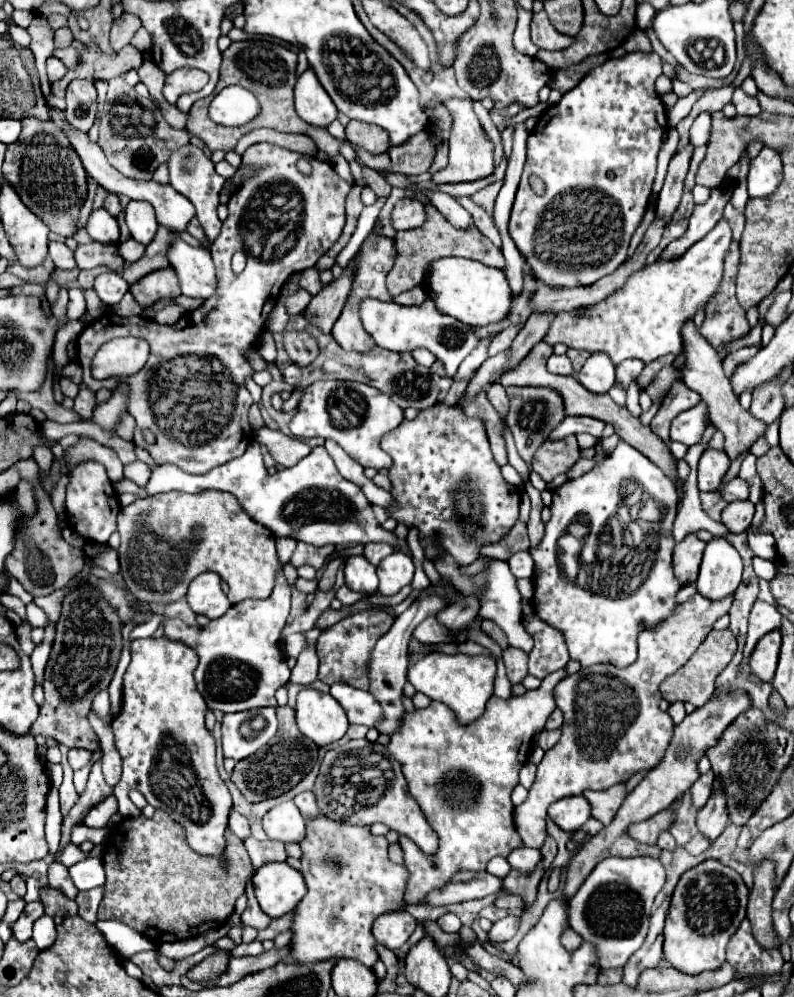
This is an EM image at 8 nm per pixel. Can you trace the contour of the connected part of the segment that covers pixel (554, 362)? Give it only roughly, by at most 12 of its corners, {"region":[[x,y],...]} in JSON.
{"region":[[552,355],[548,371],[572,375],[572,363],[566,355]]}

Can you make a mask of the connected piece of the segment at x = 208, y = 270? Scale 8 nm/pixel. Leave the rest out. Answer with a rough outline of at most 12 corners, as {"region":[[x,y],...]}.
{"region":[[174,239],[166,257],[182,295],[214,295],[216,269],[206,249]]}

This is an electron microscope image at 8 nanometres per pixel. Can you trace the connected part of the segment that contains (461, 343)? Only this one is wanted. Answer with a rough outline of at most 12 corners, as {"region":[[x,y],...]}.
{"region":[[426,299],[420,307],[360,303],[374,343],[430,349],[454,377],[478,345],[470,327]]}

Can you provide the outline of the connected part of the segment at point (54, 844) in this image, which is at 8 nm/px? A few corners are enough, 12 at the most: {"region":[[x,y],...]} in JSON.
{"region":[[52,787],[46,799],[45,835],[49,853],[58,852],[62,813]]}

